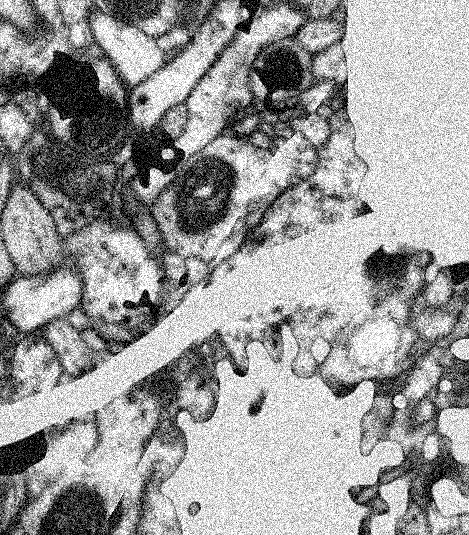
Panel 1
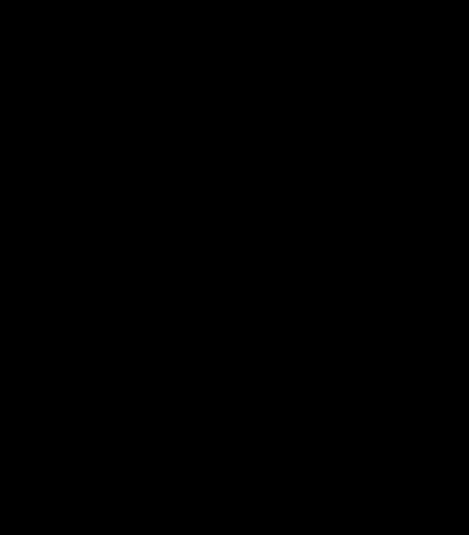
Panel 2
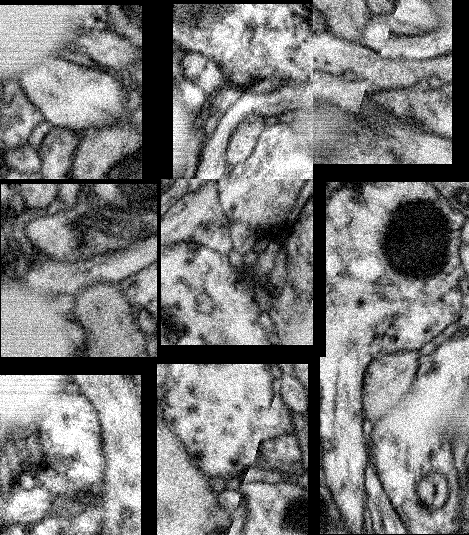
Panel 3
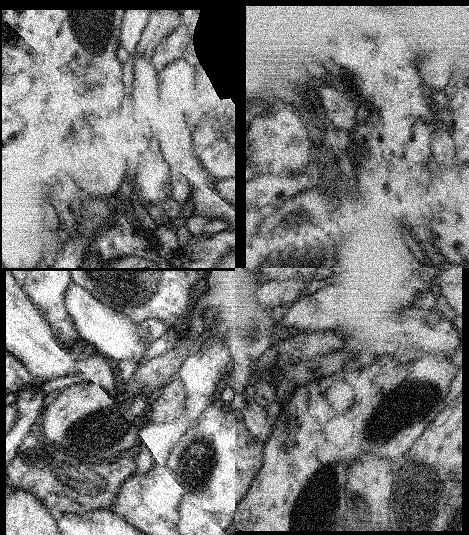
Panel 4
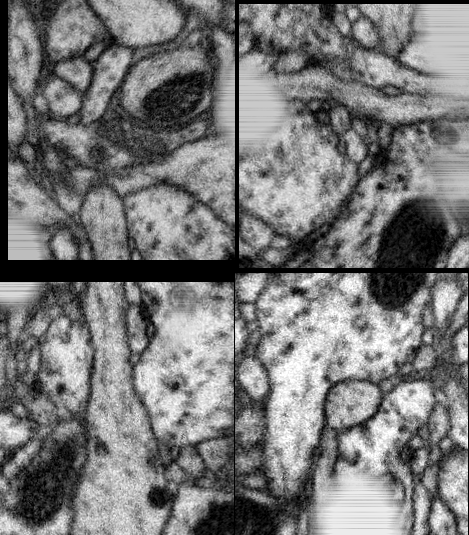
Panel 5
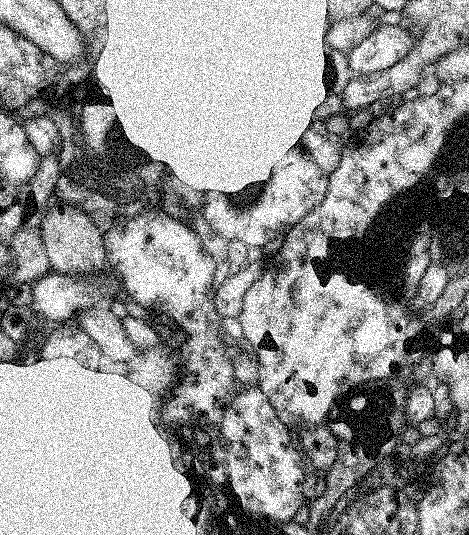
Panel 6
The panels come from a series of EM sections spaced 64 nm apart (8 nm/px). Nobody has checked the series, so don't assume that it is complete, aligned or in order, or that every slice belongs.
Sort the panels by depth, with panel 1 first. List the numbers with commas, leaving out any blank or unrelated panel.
1, 6, 4, 5, 3

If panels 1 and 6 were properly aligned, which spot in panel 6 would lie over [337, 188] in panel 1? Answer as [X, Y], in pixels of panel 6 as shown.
[347, 215]

